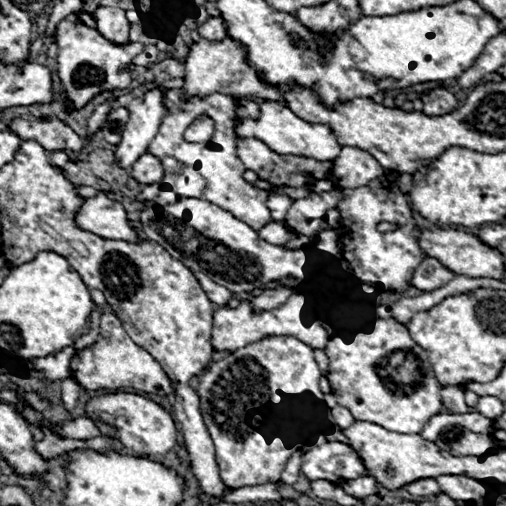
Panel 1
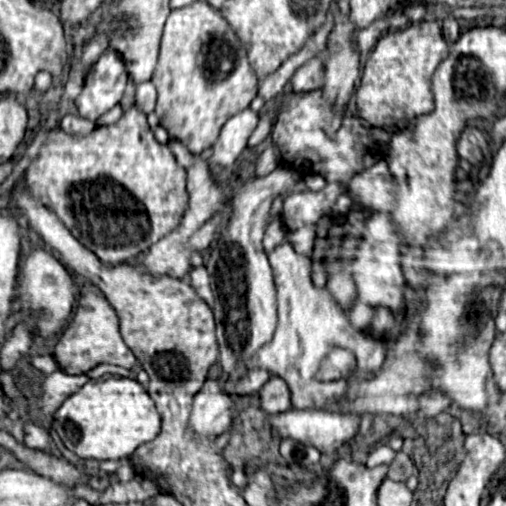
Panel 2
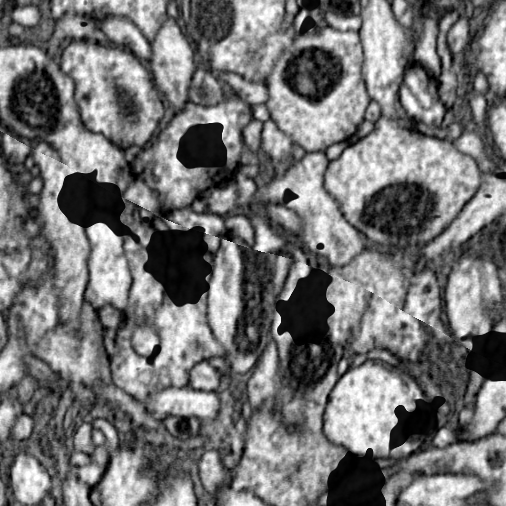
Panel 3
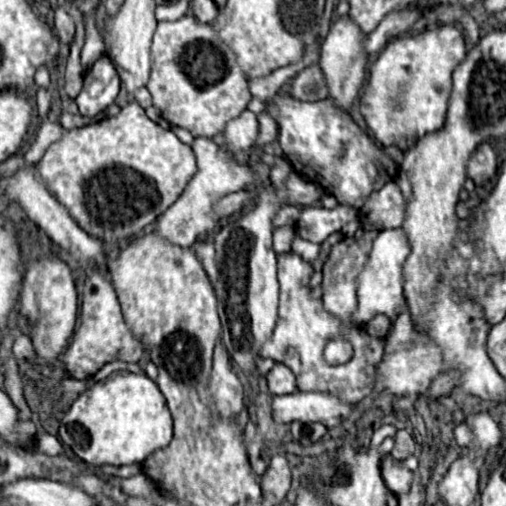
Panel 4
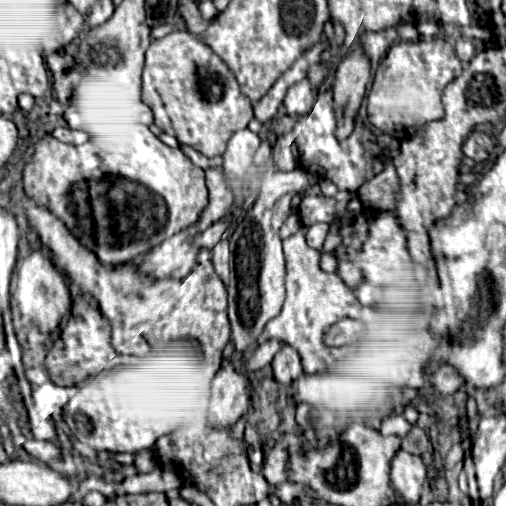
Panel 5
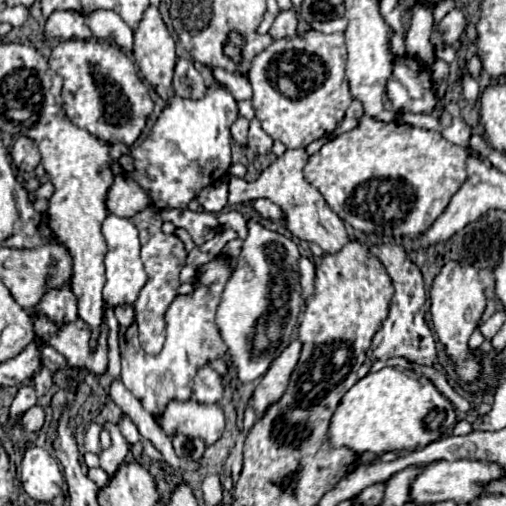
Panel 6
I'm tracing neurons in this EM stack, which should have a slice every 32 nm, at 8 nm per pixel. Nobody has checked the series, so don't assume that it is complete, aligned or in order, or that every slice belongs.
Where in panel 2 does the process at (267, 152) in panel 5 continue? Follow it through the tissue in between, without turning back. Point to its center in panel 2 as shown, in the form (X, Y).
(261, 133)

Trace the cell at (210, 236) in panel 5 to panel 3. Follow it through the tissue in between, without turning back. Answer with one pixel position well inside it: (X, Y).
(289, 221)

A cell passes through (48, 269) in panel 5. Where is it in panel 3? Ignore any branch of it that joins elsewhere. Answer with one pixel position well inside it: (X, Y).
(472, 291)

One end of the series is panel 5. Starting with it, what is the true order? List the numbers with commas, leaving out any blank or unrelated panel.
5, 2, 1, 4, 3, 6

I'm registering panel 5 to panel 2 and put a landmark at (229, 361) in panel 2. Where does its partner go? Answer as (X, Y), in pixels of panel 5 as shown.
(242, 338)

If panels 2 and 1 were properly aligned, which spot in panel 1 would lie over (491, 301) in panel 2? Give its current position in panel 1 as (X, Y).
(316, 33)

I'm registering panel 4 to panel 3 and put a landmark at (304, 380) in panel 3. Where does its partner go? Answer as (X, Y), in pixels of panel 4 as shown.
(190, 381)

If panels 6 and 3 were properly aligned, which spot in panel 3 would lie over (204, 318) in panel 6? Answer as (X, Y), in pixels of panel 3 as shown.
(196, 321)

